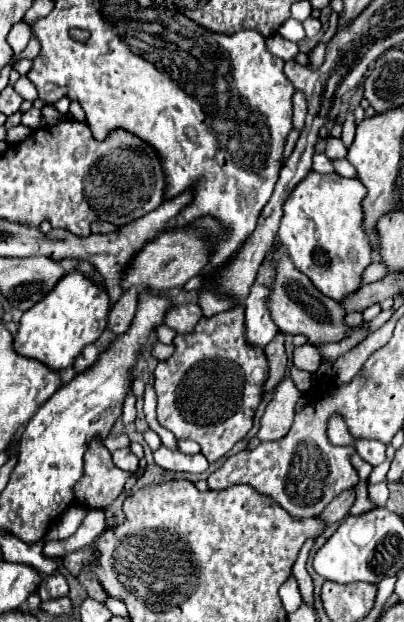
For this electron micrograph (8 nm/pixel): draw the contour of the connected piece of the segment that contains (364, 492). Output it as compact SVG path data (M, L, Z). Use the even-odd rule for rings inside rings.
M358 480L358 488L356 488L356 502L354 502L354 506L352 506L352 510L350 510L350 514L364 514L364 512L368 512L368 510L372 510L376 504L368 498L368 480L366 482L360 482Z

